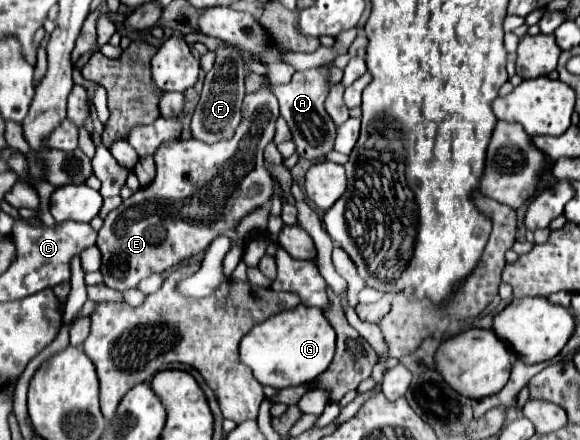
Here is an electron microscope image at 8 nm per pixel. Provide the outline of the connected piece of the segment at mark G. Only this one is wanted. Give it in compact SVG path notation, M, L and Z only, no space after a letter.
M297 305L287 311L279 311L267 321L255 325L239 345L241 363L251 369L261 385L271 385L275 389L295 387L317 379L327 371L335 353L335 331L325 319L319 307Z

